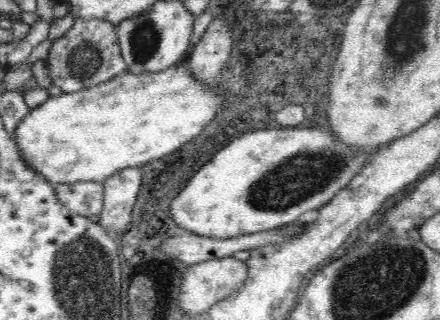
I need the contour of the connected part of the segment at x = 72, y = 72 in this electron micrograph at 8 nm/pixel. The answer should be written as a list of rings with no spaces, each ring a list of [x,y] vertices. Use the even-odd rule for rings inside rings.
[[[75,18],[71,29],[57,38],[46,58],[52,84],[63,92],[79,92],[100,85],[128,71],[117,28],[103,19]]]

